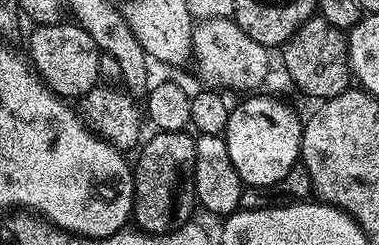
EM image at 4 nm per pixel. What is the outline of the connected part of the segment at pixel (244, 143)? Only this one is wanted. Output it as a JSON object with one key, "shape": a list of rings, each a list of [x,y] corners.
{"shape":[[[262,93],[252,94],[244,103],[234,104],[231,107],[231,116],[227,122],[225,138],[229,149],[229,158],[233,160],[233,169],[241,177],[241,181],[248,187],[260,187],[261,185],[273,185],[273,181],[281,181],[289,169],[293,169],[301,159],[299,146],[303,140],[303,123],[295,116],[291,107],[286,107],[279,99],[270,99]]]}

